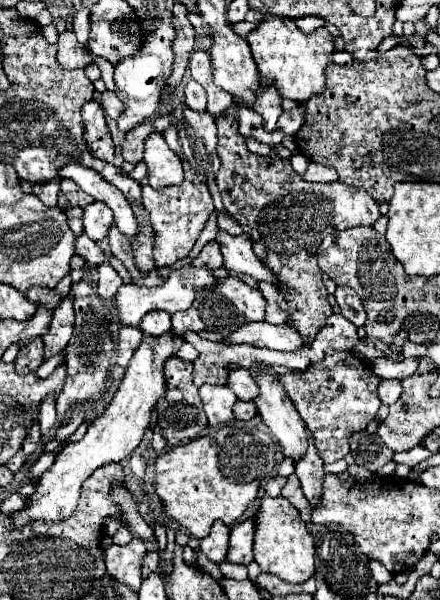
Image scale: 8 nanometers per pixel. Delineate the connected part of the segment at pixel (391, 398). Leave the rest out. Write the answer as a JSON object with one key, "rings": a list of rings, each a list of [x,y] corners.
{"rings":[[[382,380],[378,384],[378,396],[382,400],[382,404],[394,404],[402,394],[402,382],[398,380]]]}

